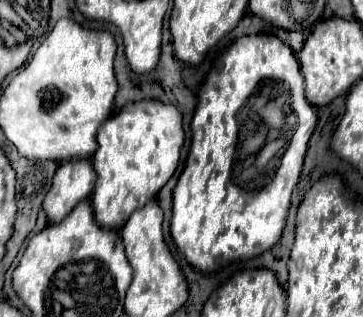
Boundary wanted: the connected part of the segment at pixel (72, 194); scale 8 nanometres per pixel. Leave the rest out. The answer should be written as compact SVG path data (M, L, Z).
M89 159L65 161L59 165L51 189L43 199L43 211L47 213L49 223L59 223L67 217L67 213L83 199L91 195L91 187L95 185L95 169Z

